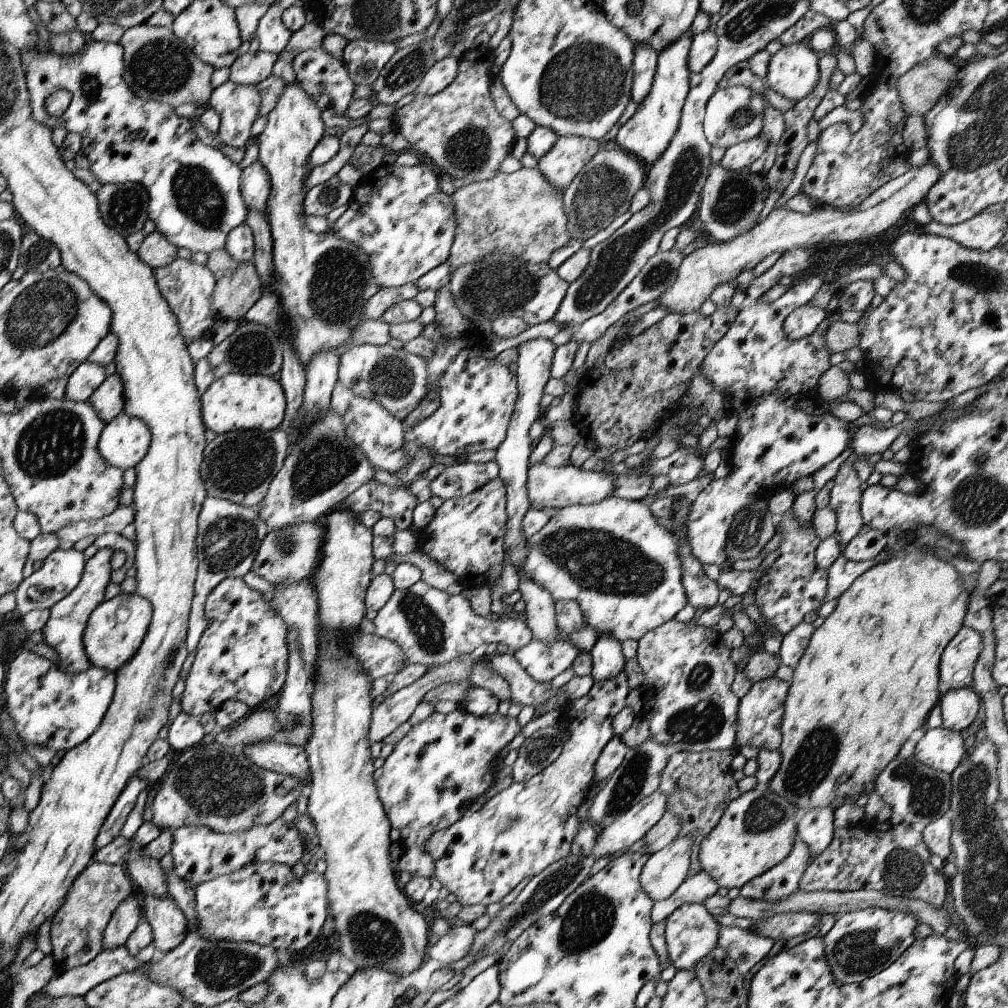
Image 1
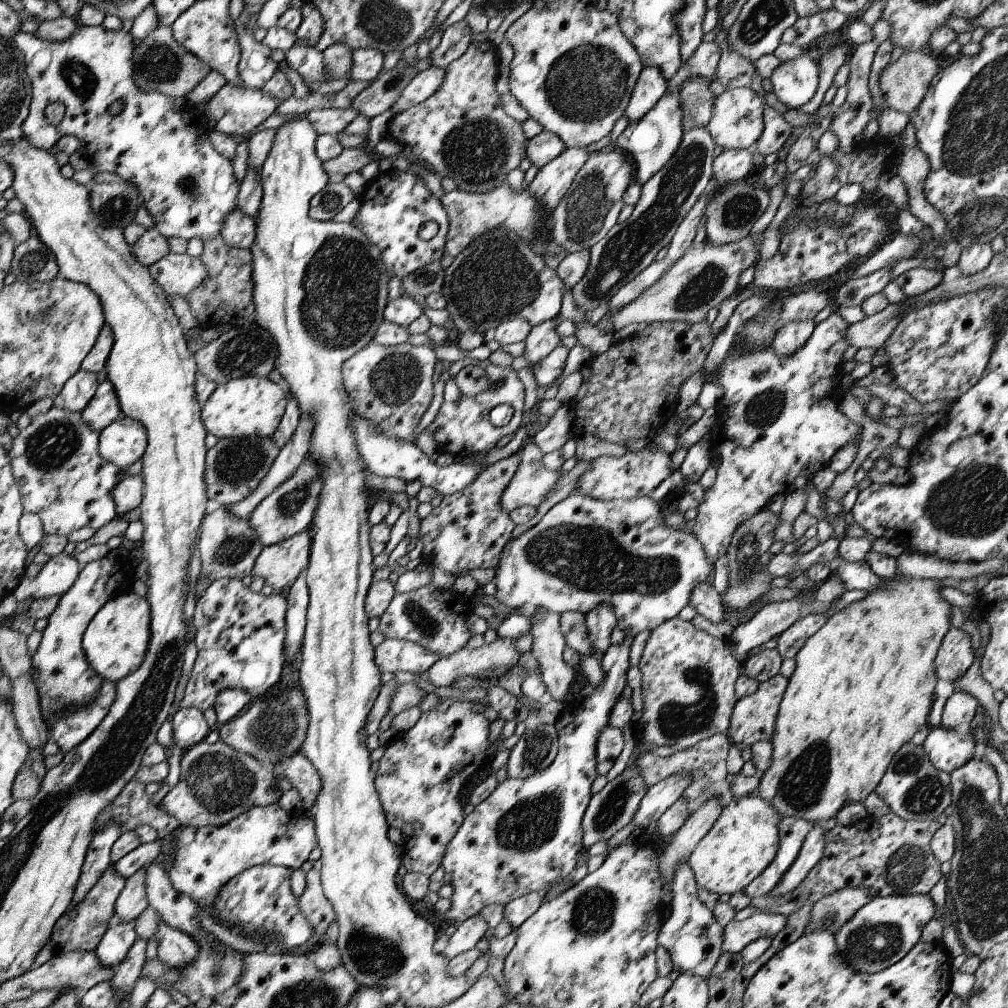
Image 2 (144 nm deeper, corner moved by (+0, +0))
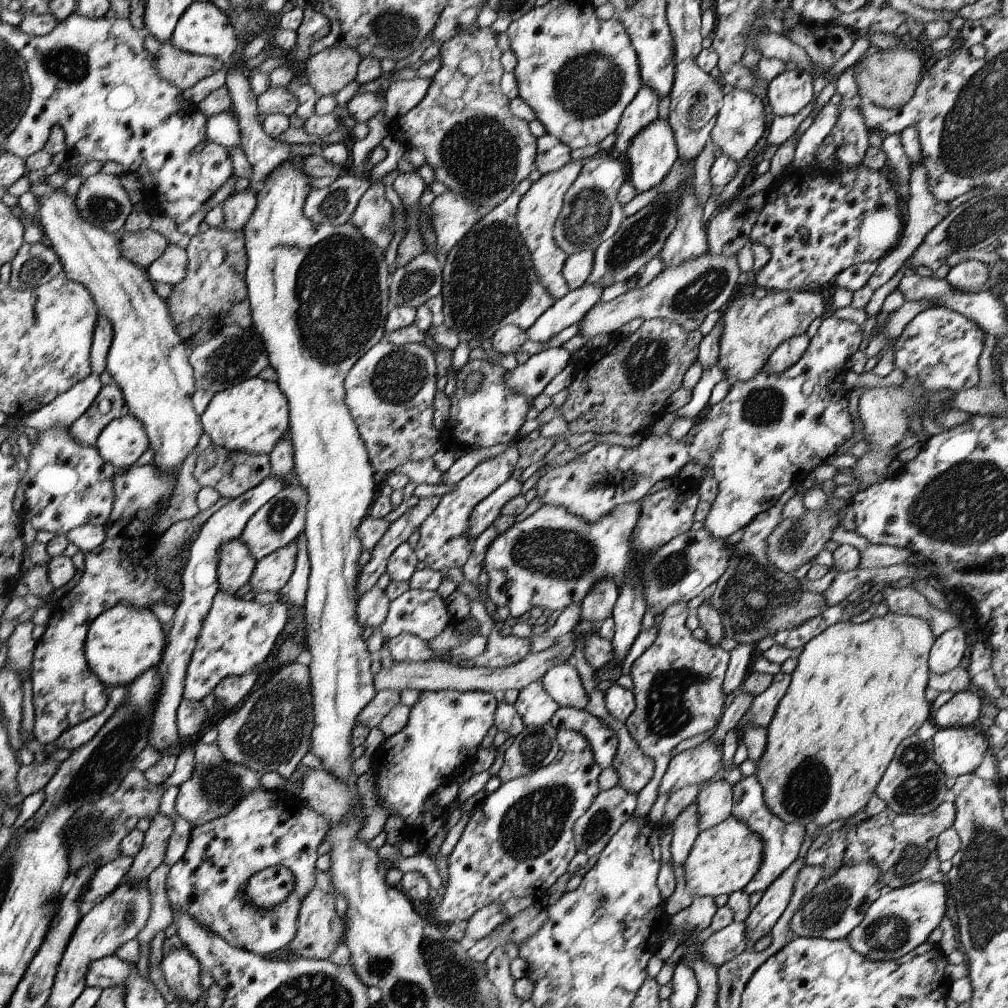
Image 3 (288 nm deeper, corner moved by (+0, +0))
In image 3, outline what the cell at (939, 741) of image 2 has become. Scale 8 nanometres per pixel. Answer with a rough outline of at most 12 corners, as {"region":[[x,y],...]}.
{"region":[[977,726],[939,730],[933,760],[947,778],[973,774],[989,752]]}

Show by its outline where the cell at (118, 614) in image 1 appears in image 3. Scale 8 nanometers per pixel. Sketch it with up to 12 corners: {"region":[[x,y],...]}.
{"region":[[115,606],[87,630],[85,660],[107,688],[157,666],[165,626]]}

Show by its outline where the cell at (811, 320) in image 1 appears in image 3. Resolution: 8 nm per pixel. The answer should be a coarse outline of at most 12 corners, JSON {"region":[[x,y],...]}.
{"region":[[805,334],[785,340],[765,362],[769,374],[789,370],[805,354]]}

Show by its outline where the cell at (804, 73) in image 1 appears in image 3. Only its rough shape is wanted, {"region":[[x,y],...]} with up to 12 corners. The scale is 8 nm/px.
{"region":[[789,70],[767,86],[767,112],[791,116],[813,102],[815,72]]}

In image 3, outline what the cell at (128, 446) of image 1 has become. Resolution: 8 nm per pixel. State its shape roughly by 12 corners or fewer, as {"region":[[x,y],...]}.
{"region":[[125,412],[101,430],[95,448],[115,470],[127,470],[149,438]]}

